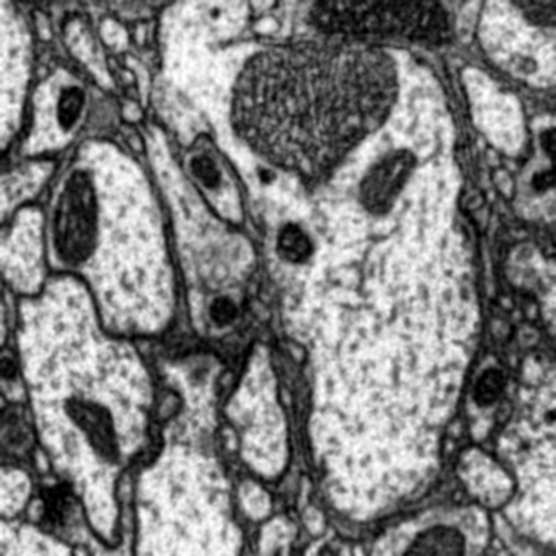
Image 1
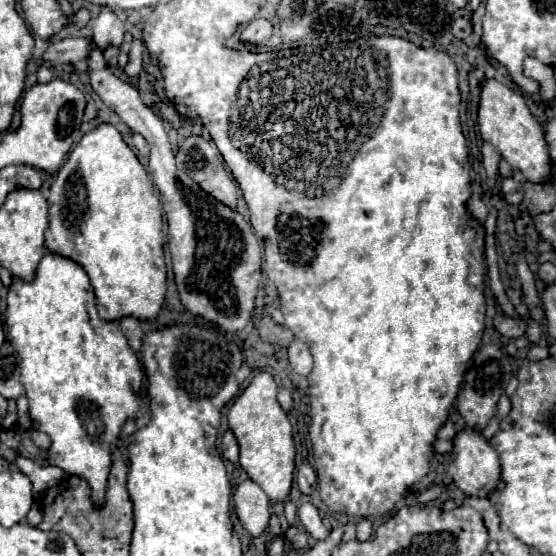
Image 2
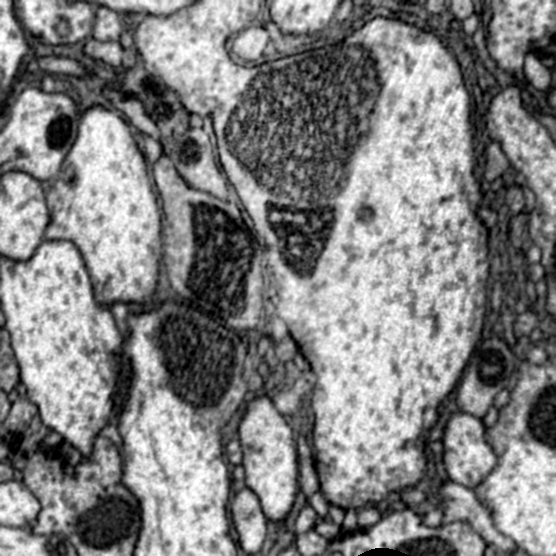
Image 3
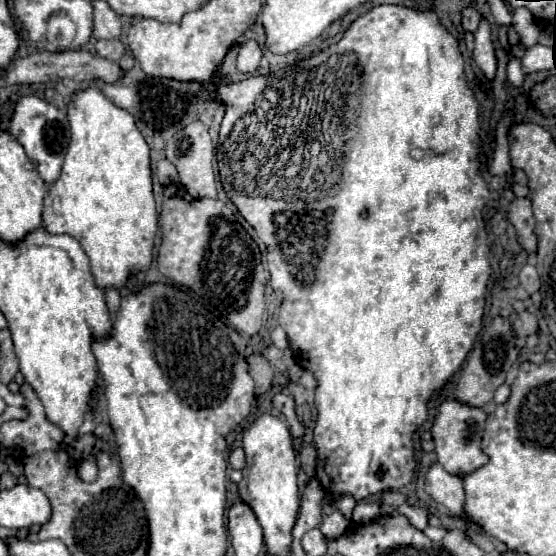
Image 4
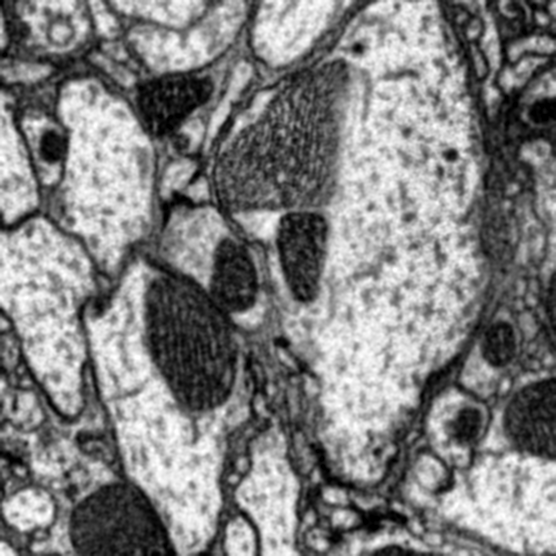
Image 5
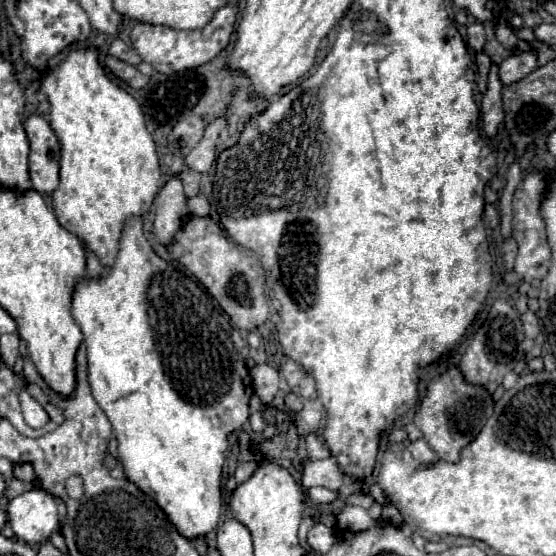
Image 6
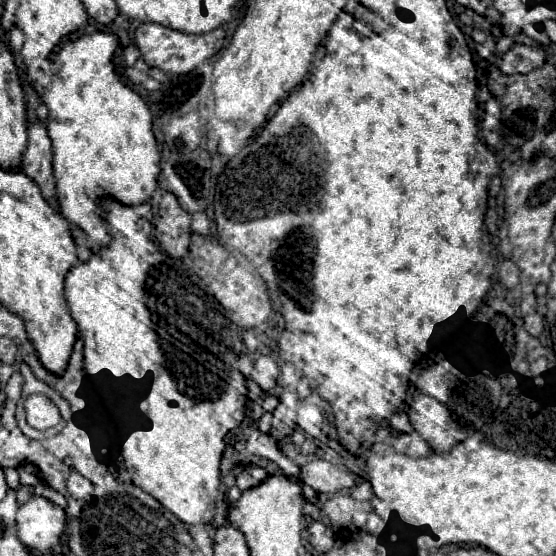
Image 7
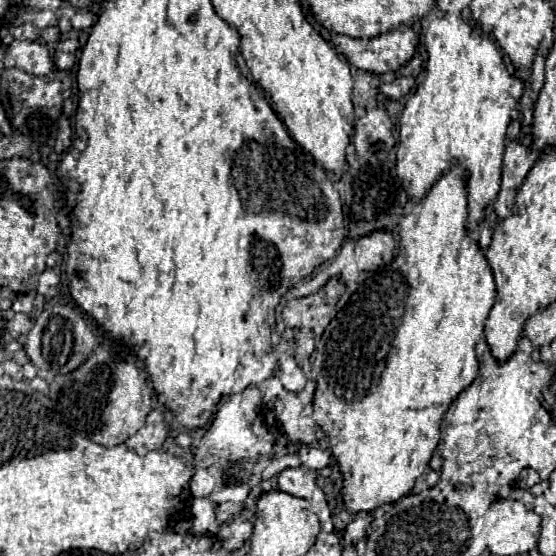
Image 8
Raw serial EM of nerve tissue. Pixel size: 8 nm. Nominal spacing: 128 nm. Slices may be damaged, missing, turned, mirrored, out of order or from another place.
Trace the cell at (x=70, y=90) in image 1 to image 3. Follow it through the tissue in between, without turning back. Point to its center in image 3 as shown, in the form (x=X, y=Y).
(x=42, y=126)

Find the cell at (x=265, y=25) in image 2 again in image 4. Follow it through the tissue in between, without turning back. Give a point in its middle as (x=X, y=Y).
(x=249, y=60)

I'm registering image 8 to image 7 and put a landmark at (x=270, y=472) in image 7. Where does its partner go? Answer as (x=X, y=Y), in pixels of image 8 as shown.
(x=285, y=472)

